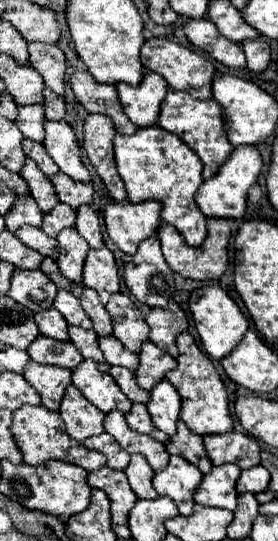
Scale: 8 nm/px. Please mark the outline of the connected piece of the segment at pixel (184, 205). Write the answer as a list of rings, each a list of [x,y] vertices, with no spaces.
[[[159,126],[139,128],[131,136],[117,134],[113,140],[117,172],[127,188],[127,198],[131,202],[159,200],[163,204],[161,218],[175,226],[187,244],[199,246],[207,236],[207,218],[195,204],[195,192],[203,184],[203,164],[199,156],[177,136],[165,132]]]

